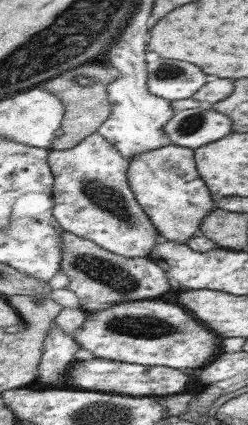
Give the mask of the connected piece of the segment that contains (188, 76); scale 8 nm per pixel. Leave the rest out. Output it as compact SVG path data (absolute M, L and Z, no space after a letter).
M159 58L149 62L148 72L149 93L169 102L190 98L207 81L207 75L203 75L199 67L175 59Z

